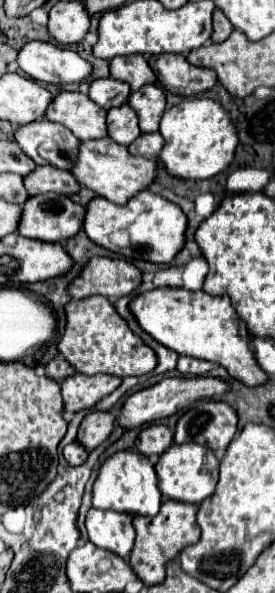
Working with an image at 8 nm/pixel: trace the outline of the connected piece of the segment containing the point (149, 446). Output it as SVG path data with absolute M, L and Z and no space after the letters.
M151 424L139 432L135 448L143 456L161 456L173 444L173 434L163 424Z

